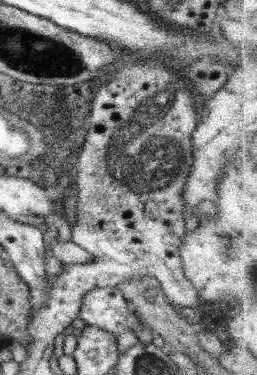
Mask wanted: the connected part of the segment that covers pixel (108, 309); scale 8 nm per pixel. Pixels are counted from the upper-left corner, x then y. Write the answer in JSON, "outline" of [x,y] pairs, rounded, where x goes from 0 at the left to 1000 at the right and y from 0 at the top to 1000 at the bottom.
{"outline":[[[455,763],[342,776],[327,787],[307,848],[335,867],[389,872],[444,896],[490,880],[529,891],[529,875],[553,864],[545,843],[506,827],[494,797]]]}

